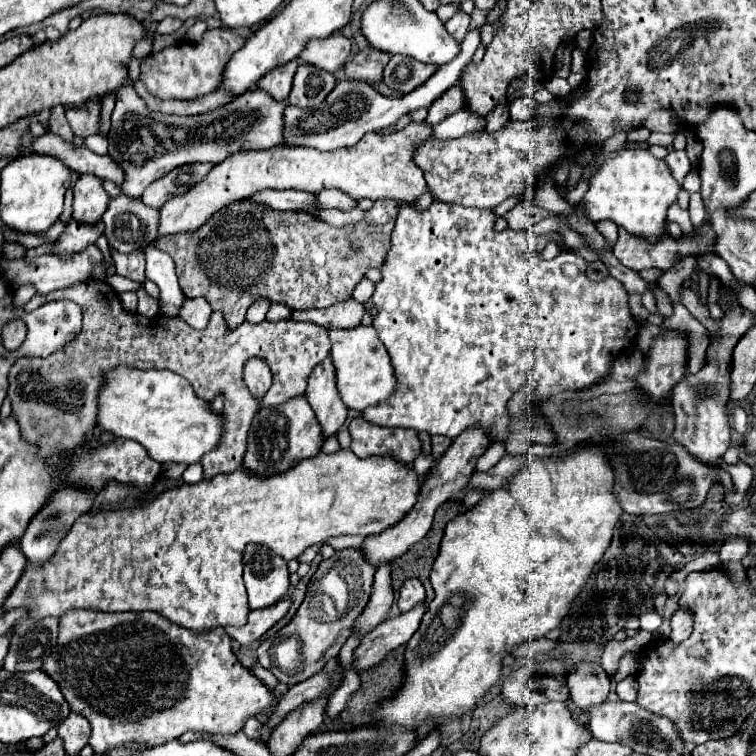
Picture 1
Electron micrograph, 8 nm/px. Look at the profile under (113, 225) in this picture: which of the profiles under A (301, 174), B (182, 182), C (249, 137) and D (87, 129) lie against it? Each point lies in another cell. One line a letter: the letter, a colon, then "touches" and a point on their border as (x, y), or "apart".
A: touches (158, 222)
B: touches (148, 206)
C: touches (129, 197)
D: apart

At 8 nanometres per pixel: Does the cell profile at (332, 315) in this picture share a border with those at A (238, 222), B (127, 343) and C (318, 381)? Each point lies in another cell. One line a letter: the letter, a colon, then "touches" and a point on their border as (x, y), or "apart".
A: touches (322, 308)
B: touches (310, 322)
C: apart

